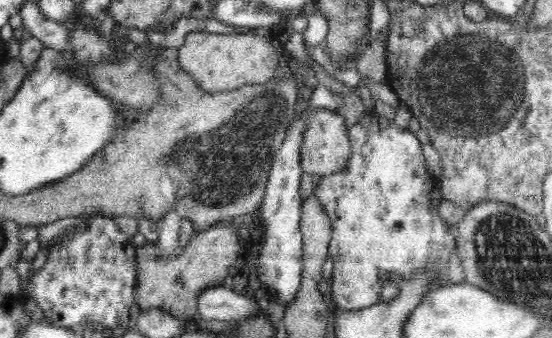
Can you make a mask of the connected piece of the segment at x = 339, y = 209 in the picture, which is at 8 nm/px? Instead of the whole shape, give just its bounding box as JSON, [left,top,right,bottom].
[313,108,464,316]

